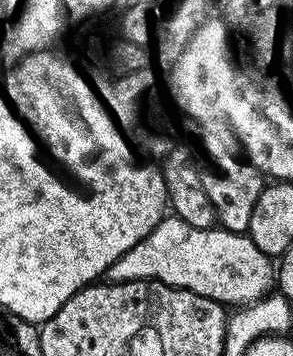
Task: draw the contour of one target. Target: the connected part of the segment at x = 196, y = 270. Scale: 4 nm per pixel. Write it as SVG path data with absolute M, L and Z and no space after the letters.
M168 214L138 246L130 246L118 262L108 267L107 279L113 284L131 280L157 280L194 294L216 300L225 306L257 304L274 288L274 264L248 235L219 226L198 230Z

